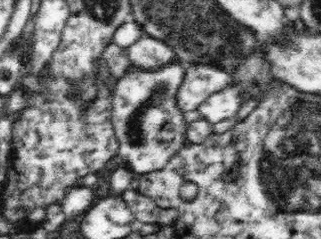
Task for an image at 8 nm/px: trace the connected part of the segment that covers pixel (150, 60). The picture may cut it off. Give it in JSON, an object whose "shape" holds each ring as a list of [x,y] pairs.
{"shape":[[[144,33],[138,35],[138,39],[134,39],[130,45],[126,45],[124,52],[131,63],[140,63],[144,67],[156,65],[156,63],[166,63],[171,58],[176,58],[173,57],[170,46],[166,46],[159,39]]]}

